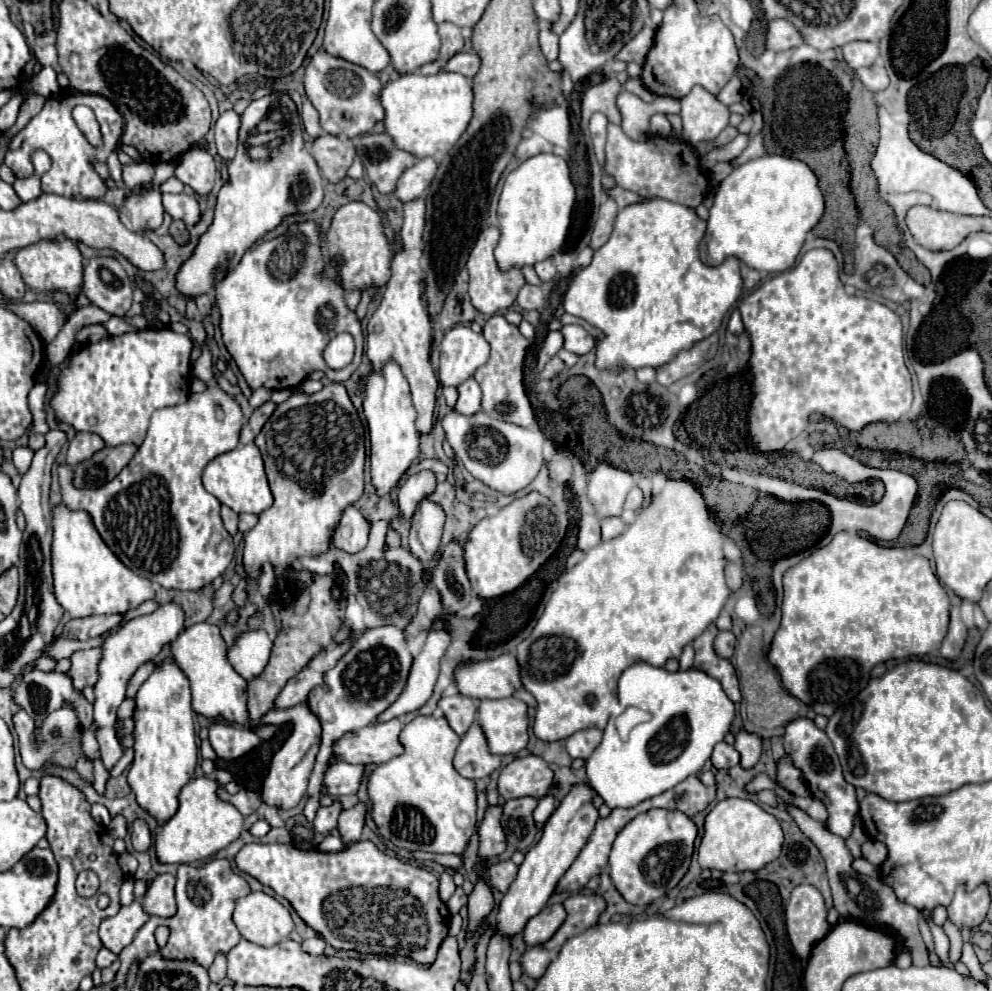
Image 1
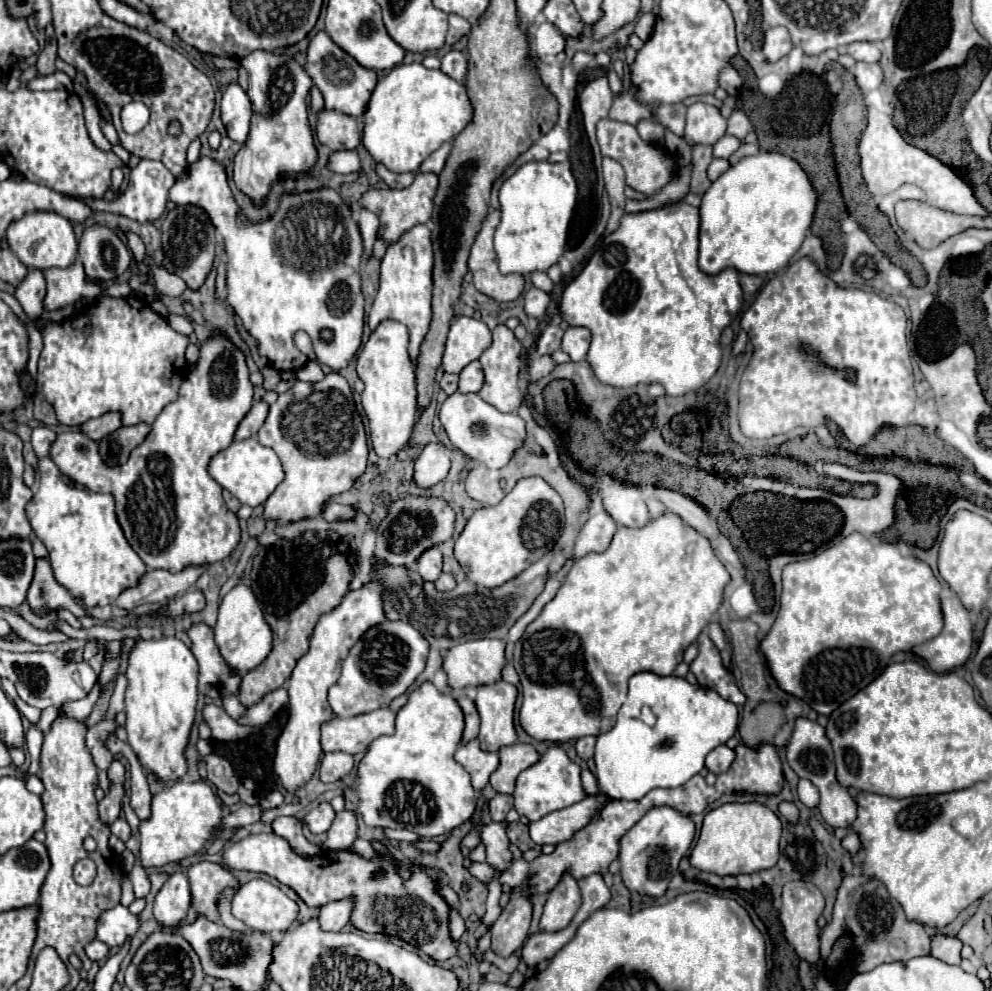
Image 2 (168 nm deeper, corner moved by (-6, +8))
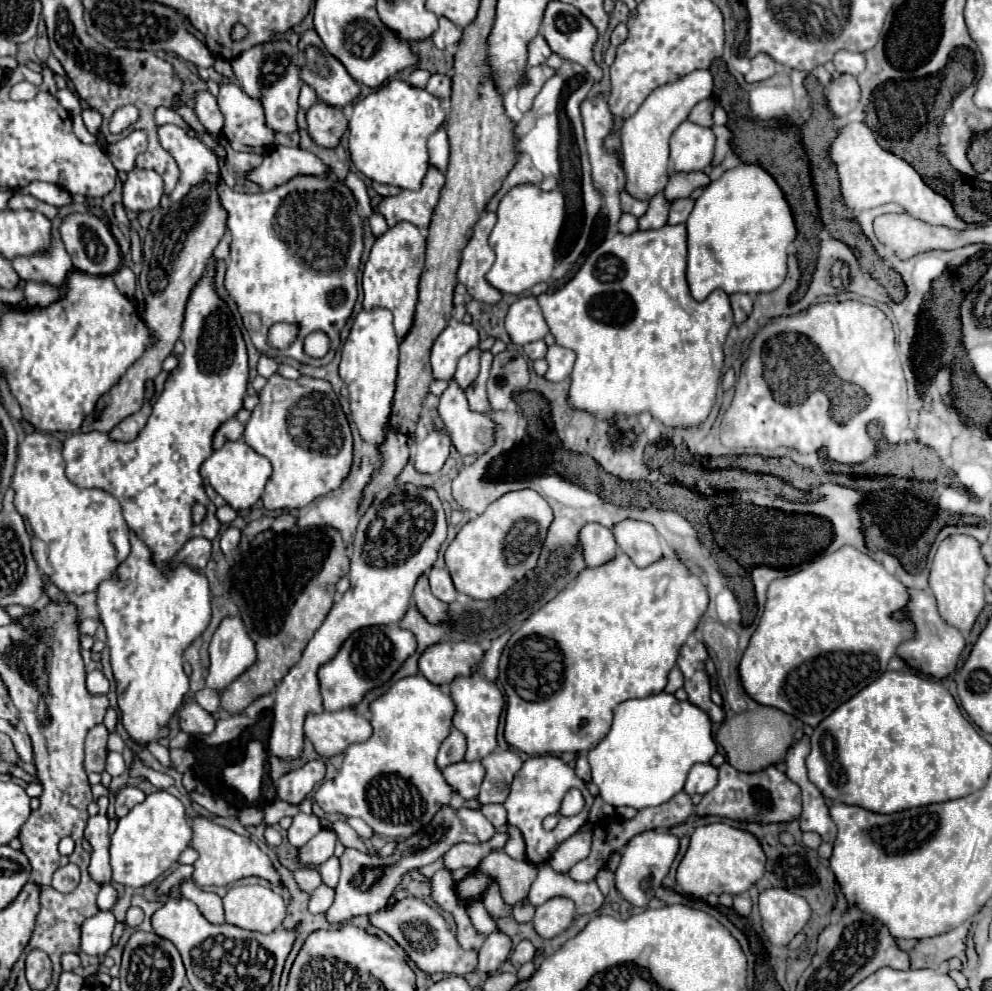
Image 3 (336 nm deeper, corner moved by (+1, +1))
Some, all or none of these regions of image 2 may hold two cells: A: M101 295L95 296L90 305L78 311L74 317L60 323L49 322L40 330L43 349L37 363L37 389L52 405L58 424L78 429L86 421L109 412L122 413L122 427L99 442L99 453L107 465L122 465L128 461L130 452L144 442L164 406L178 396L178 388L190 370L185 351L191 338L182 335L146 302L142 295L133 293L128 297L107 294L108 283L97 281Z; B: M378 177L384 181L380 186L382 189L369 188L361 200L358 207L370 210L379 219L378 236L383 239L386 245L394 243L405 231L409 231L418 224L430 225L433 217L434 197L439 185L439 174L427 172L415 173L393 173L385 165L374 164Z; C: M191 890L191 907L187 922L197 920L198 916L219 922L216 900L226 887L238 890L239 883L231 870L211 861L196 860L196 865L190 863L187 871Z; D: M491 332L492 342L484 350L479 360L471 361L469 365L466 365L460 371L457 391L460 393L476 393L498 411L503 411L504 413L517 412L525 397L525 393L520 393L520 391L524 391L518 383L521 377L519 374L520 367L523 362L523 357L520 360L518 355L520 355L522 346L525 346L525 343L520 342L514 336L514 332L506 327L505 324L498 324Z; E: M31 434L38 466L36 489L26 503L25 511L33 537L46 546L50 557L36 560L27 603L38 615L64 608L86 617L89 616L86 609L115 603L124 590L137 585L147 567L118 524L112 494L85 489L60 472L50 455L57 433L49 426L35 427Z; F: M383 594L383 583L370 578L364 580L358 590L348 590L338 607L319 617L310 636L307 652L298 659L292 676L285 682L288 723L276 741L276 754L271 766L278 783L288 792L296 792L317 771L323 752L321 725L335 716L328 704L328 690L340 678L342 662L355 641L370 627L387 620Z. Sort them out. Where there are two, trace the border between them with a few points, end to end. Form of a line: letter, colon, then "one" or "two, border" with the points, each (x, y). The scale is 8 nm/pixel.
A: two, border (122, 425), (135, 424), (137, 422), (146, 422), (151, 425)
B: two, border (415, 174), (413, 180), (404, 188), (383, 186)
C: one
D: two, border (479, 359), (484, 377), (477, 393)
E: two, border (48, 559), (53, 576), (85, 609)
F: one

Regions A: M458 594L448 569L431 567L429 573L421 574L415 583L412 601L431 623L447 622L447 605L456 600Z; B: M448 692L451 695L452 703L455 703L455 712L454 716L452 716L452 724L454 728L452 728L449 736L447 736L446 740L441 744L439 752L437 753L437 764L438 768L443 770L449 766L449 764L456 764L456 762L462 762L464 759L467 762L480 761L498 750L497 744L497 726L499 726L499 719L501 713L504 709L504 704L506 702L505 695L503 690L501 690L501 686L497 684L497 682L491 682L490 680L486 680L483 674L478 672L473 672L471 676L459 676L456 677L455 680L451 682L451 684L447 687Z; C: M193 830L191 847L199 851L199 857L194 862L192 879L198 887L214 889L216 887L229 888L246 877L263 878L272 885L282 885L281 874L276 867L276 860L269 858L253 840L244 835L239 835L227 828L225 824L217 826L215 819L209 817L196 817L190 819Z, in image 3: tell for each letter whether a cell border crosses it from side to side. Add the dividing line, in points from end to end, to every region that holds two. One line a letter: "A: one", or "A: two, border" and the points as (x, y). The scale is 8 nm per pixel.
A: two, border (428, 573), (430, 591), (438, 599), (447, 603)
B: two, border (454, 728), (456, 727), (466, 738), (464, 758)
C: one

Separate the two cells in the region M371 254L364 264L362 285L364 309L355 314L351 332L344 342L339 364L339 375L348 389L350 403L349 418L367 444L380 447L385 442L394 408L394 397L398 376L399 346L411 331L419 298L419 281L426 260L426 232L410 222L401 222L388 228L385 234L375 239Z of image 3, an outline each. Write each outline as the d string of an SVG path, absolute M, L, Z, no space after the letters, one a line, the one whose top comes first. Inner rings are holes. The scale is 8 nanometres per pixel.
M401 222L388 228L385 234L375 239L371 254L364 264L362 285L364 310L384 308L391 311L393 325L399 343L411 331L419 298L419 281L426 260L426 232L410 222Z
M375 308L355 314L351 332L344 342L339 375L348 389L349 418L367 444L380 447L385 442L394 408L398 376L399 346L391 311Z

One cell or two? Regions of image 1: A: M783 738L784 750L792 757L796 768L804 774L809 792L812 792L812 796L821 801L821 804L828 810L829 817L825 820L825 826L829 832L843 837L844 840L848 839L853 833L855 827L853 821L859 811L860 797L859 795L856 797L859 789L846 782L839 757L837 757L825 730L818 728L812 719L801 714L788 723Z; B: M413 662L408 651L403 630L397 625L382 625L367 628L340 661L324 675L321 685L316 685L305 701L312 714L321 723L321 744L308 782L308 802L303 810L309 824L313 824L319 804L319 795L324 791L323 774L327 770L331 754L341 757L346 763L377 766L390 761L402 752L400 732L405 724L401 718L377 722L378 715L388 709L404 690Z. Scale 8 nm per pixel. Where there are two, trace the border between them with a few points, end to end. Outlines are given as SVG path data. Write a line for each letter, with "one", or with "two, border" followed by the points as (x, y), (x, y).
A: one
B: two, border (375, 721), (346, 733), (332, 747), (333, 753)

